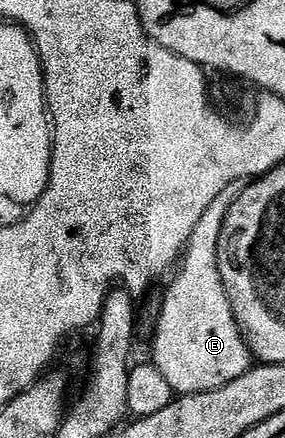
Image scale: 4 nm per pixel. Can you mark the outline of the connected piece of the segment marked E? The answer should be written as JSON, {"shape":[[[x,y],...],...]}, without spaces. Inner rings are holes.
{"shape":[[[231,182],[197,220],[193,236],[181,255],[179,275],[171,282],[163,298],[163,311],[155,326],[155,358],[153,364],[169,380],[176,395],[200,394],[237,380],[253,365],[253,355],[247,339],[239,329],[225,284],[219,271],[219,241],[221,228],[229,208],[239,199],[240,183]]]}

